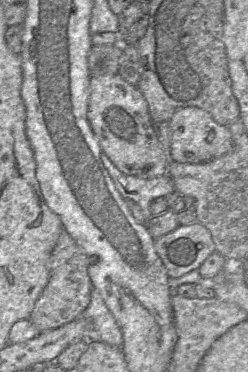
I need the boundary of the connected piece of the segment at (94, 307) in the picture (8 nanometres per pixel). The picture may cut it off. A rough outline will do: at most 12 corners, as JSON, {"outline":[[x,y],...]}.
{"outline":[[92,286],[85,339],[122,348],[123,334]]}

